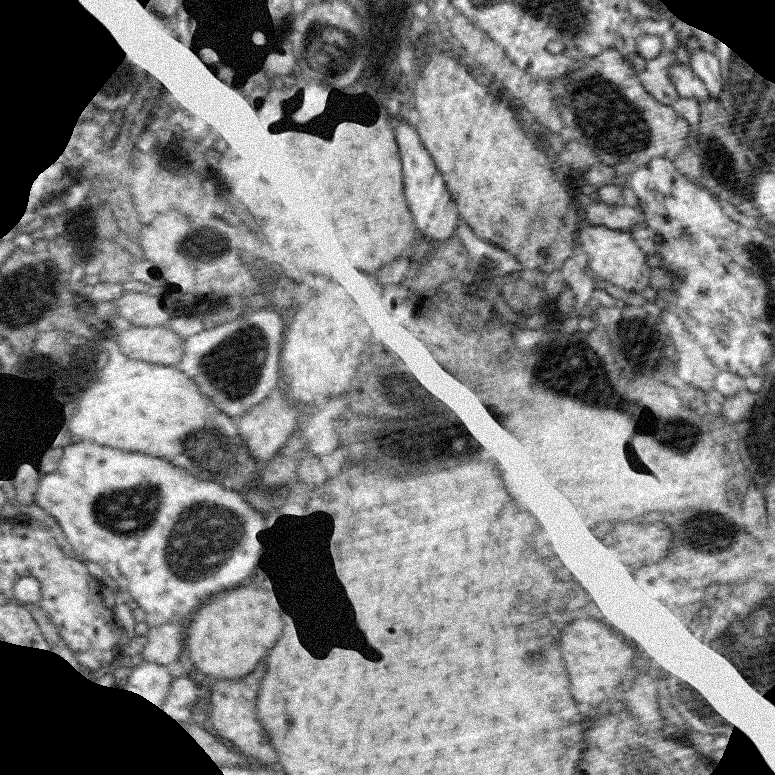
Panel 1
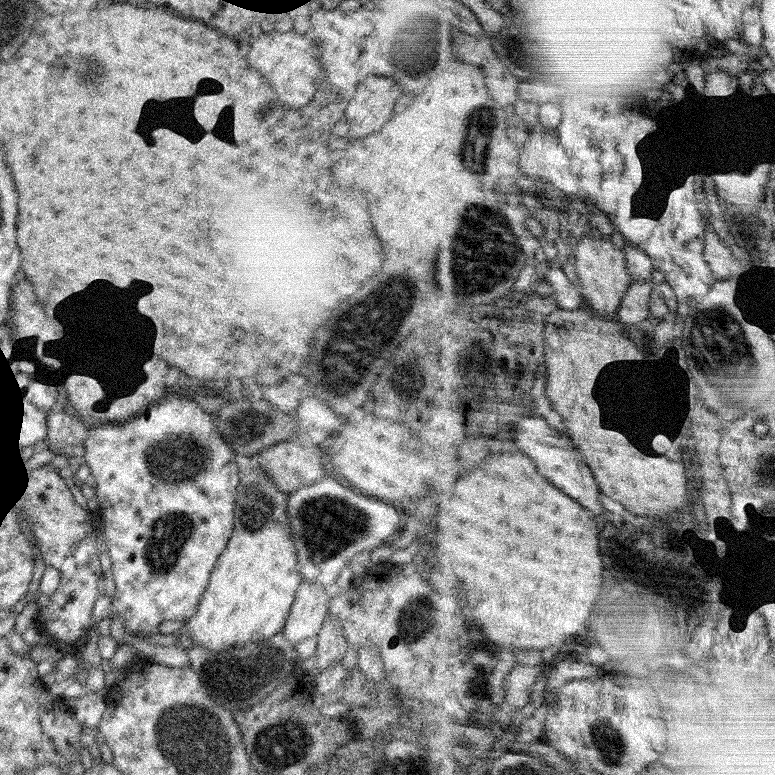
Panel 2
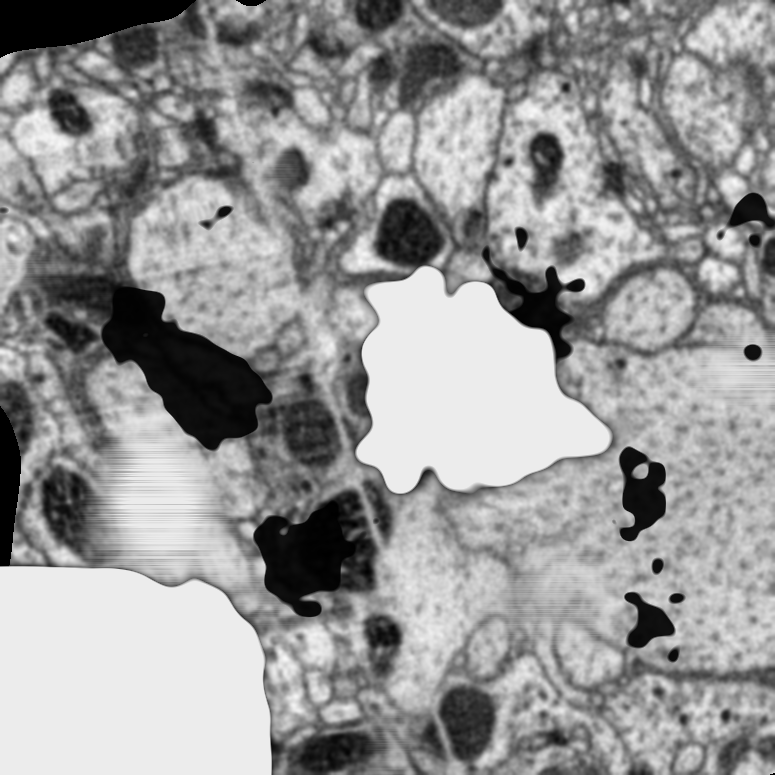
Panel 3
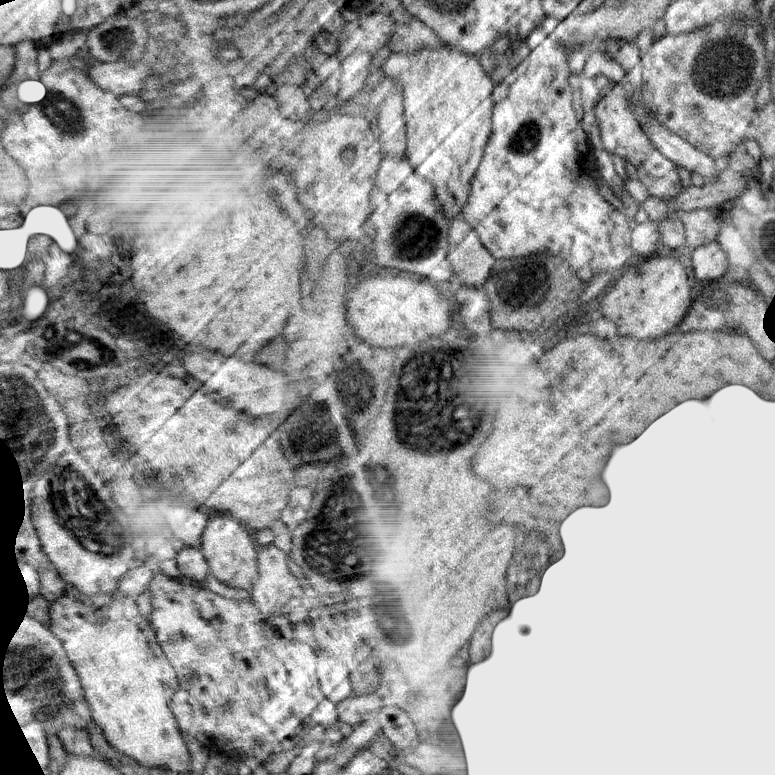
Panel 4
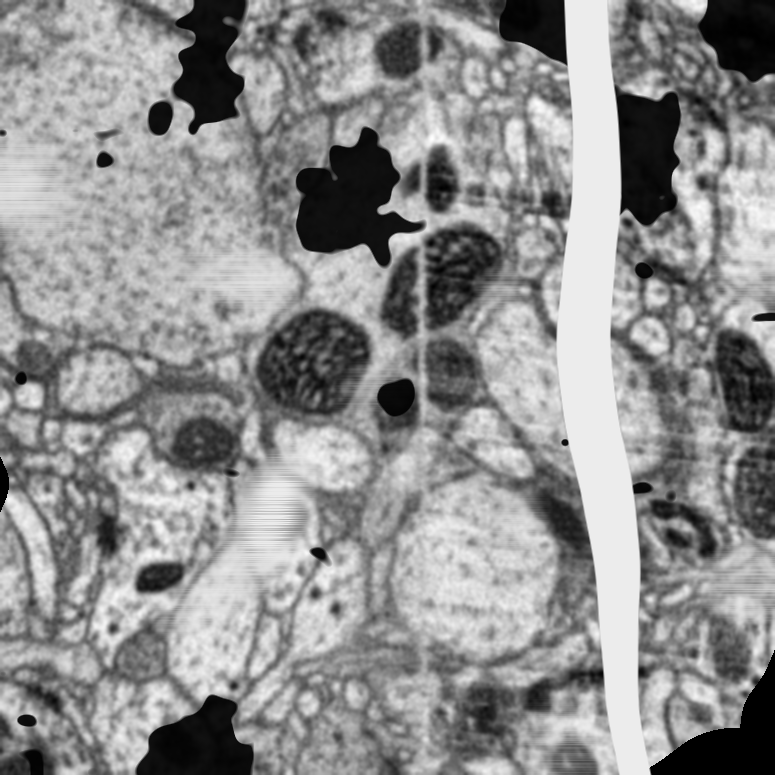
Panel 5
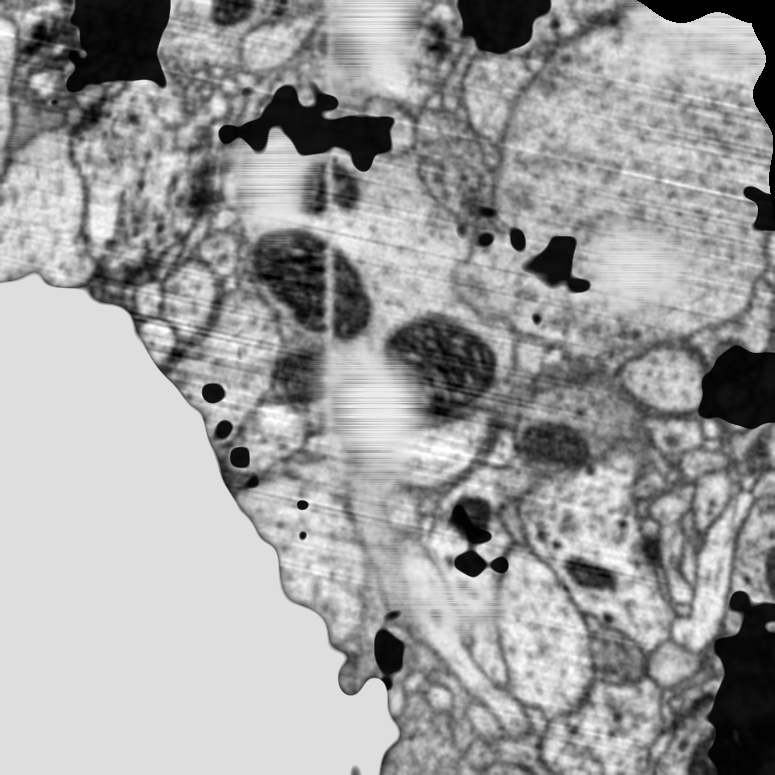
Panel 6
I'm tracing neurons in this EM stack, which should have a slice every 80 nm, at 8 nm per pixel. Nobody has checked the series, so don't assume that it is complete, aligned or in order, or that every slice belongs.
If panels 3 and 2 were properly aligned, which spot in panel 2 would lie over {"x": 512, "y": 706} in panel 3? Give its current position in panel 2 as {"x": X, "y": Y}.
{"x": 369, "y": 46}

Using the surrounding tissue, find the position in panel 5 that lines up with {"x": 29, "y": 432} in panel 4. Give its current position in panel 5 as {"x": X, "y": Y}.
{"x": 768, "y": 469}

